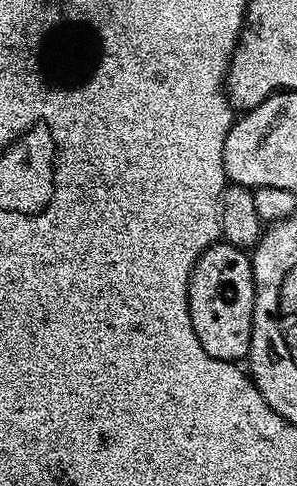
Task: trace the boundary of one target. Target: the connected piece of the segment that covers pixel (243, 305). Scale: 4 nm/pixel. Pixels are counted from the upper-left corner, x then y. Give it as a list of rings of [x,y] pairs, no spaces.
[[[219,241],[200,256],[190,274],[188,309],[192,329],[196,329],[196,337],[200,337],[200,345],[208,357],[238,363],[250,354],[254,312],[254,274],[250,260],[243,248]]]

